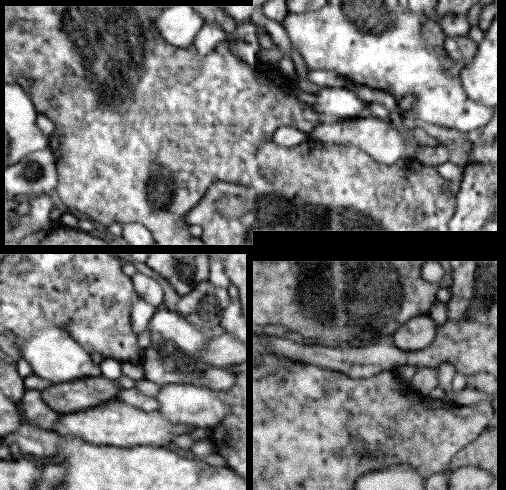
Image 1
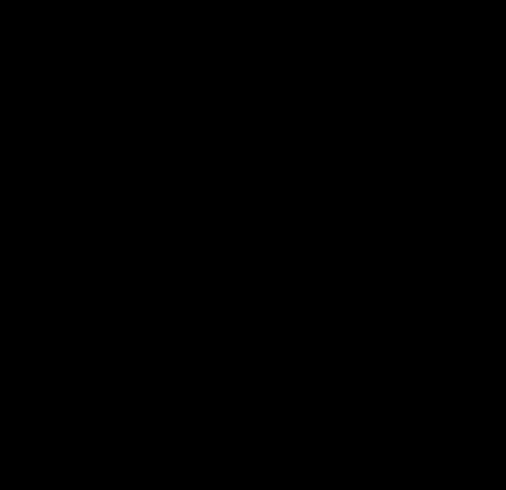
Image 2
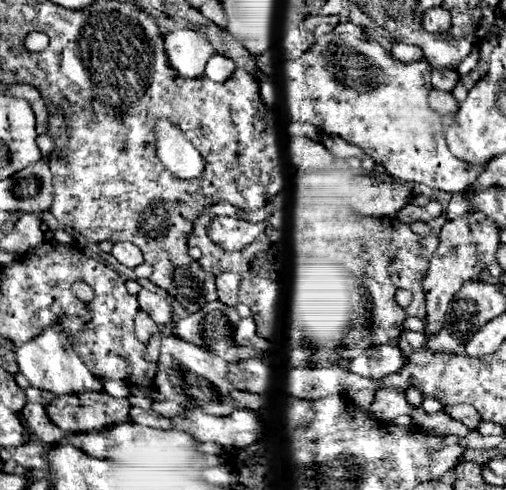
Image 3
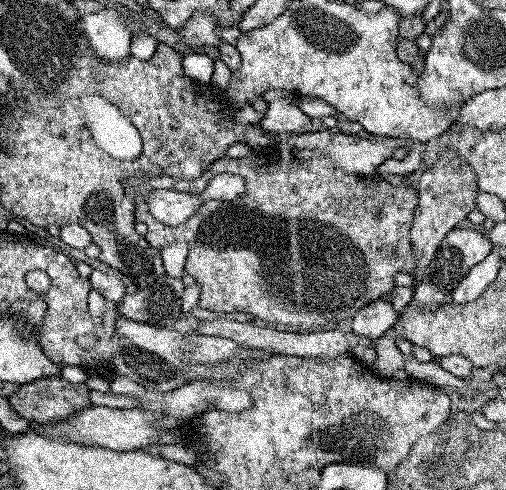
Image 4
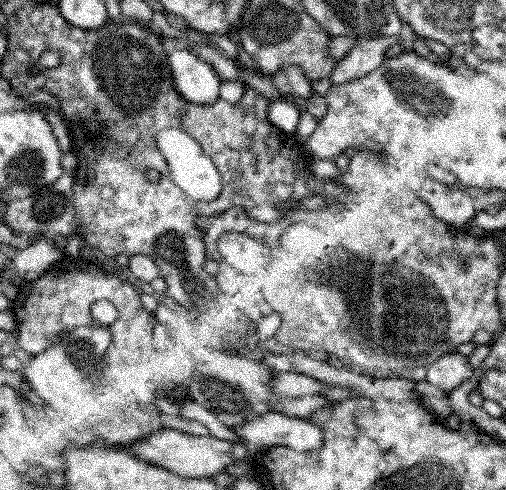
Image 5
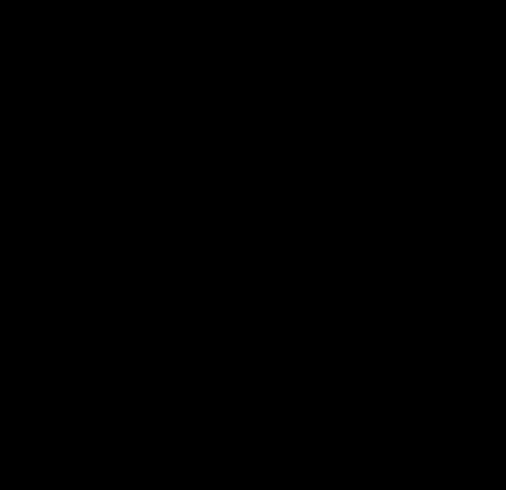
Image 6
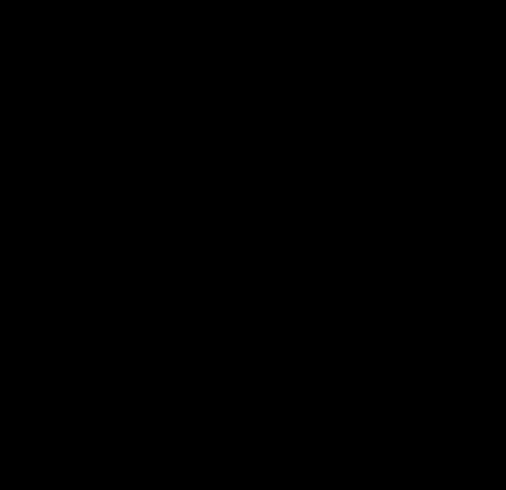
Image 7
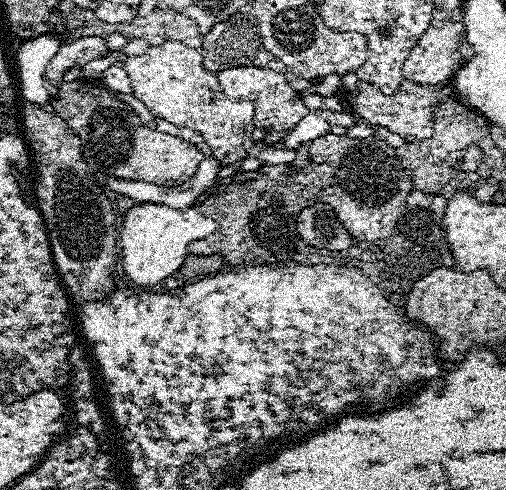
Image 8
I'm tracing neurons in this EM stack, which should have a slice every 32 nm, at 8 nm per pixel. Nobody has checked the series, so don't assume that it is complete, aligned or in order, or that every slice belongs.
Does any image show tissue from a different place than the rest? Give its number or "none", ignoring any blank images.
8

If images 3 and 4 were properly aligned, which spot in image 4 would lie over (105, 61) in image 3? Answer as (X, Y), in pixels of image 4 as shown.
(29, 49)

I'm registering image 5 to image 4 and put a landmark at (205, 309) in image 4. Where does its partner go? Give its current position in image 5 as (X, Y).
(282, 343)

